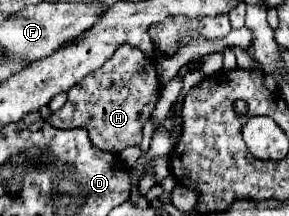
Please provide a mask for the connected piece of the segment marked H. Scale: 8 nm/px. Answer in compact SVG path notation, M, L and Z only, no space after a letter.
M121 46L111 60L103 64L103 68L91 72L81 82L77 82L67 92L67 102L55 114L49 114L47 124L57 128L75 128L81 126L89 132L91 144L119 154L127 146L135 146L141 142L141 130L149 120L155 102L159 100L159 80L155 72L155 64L145 64L143 52L131 46Z

